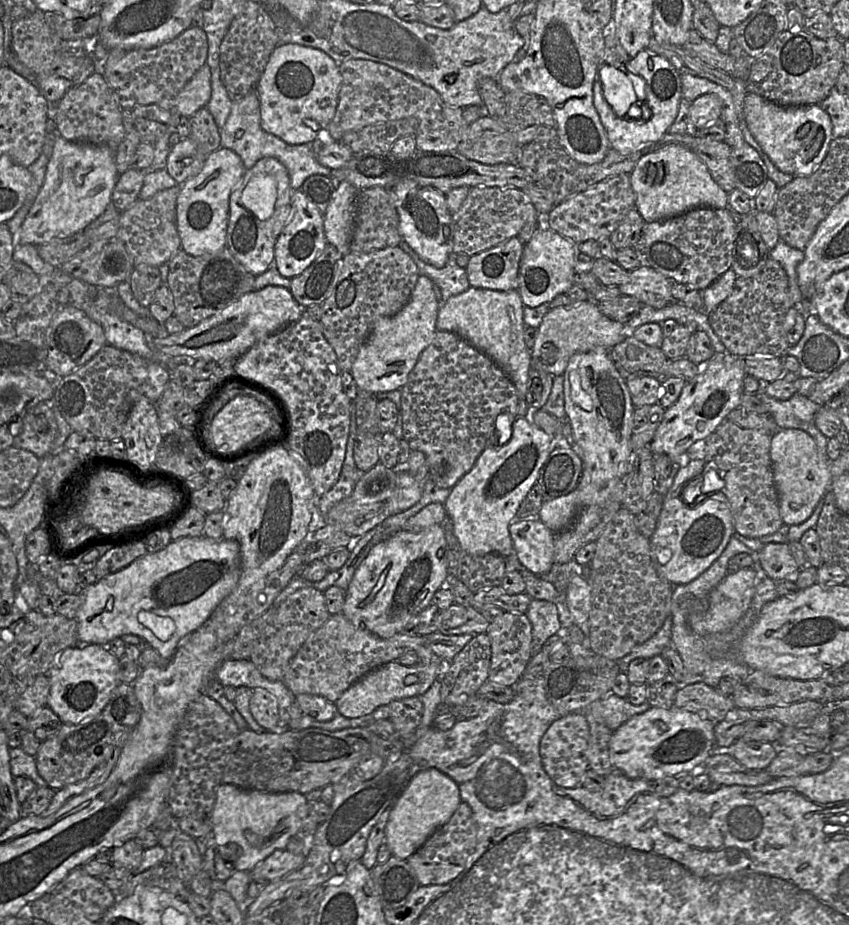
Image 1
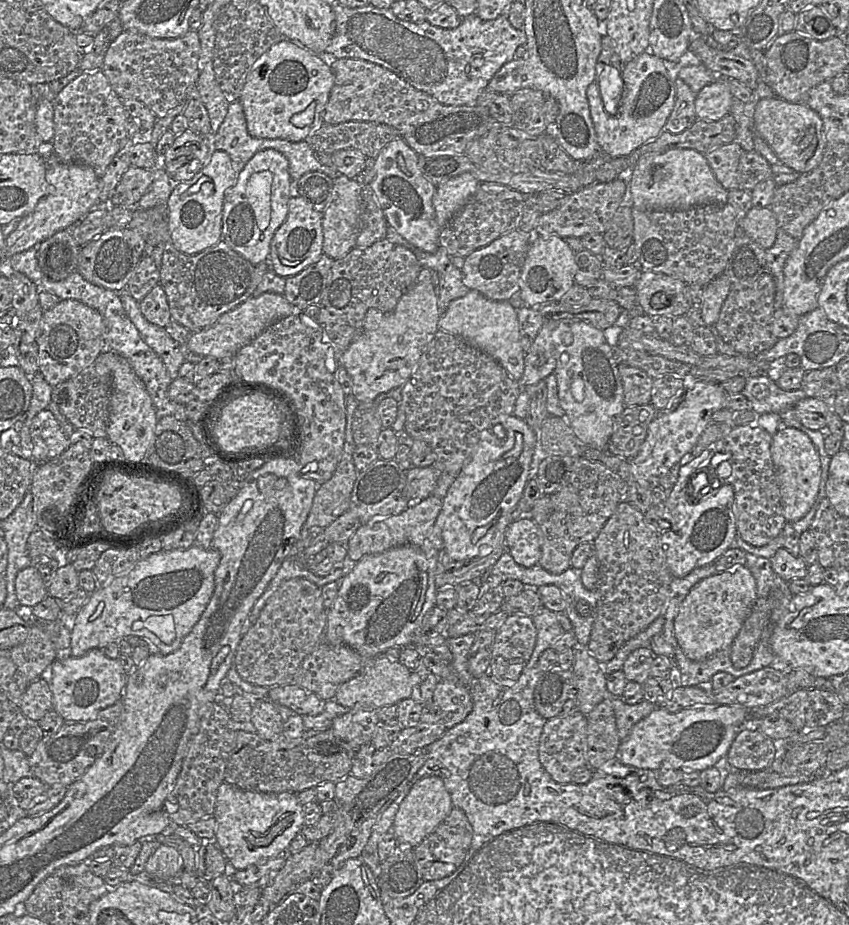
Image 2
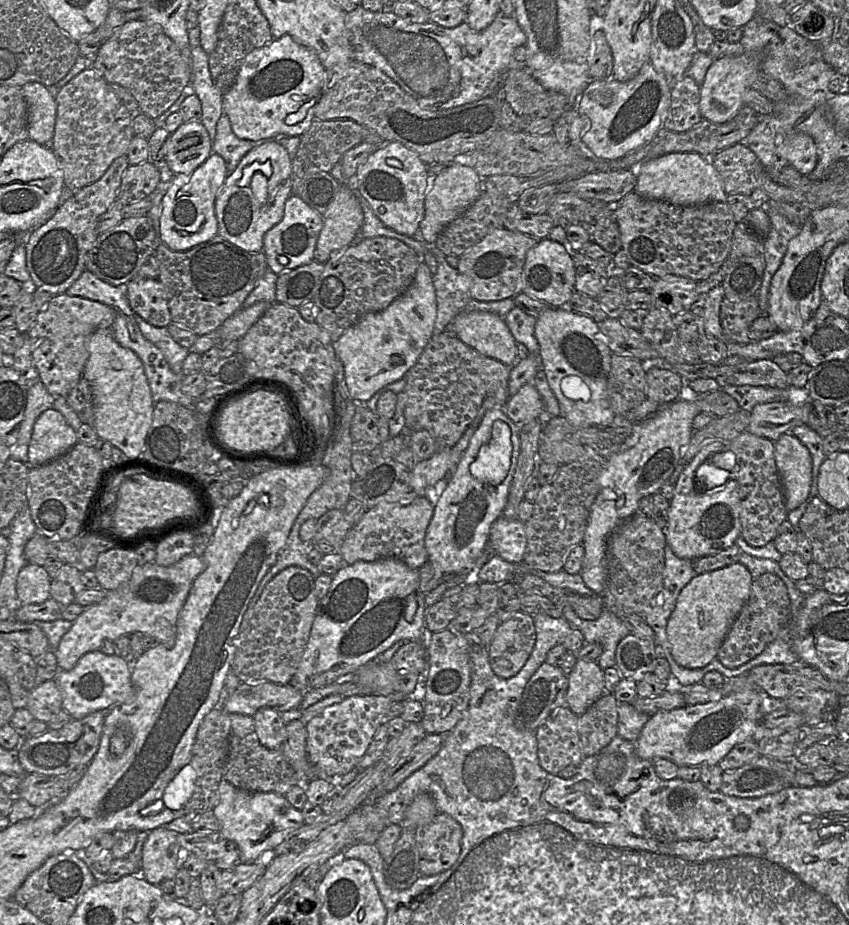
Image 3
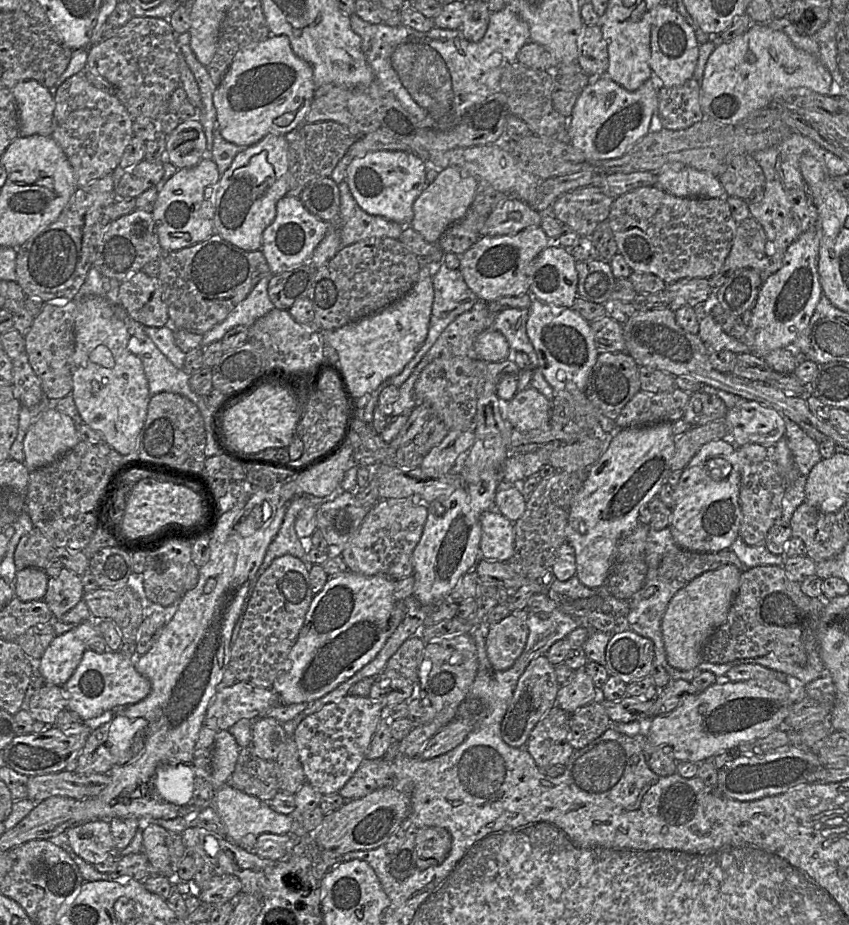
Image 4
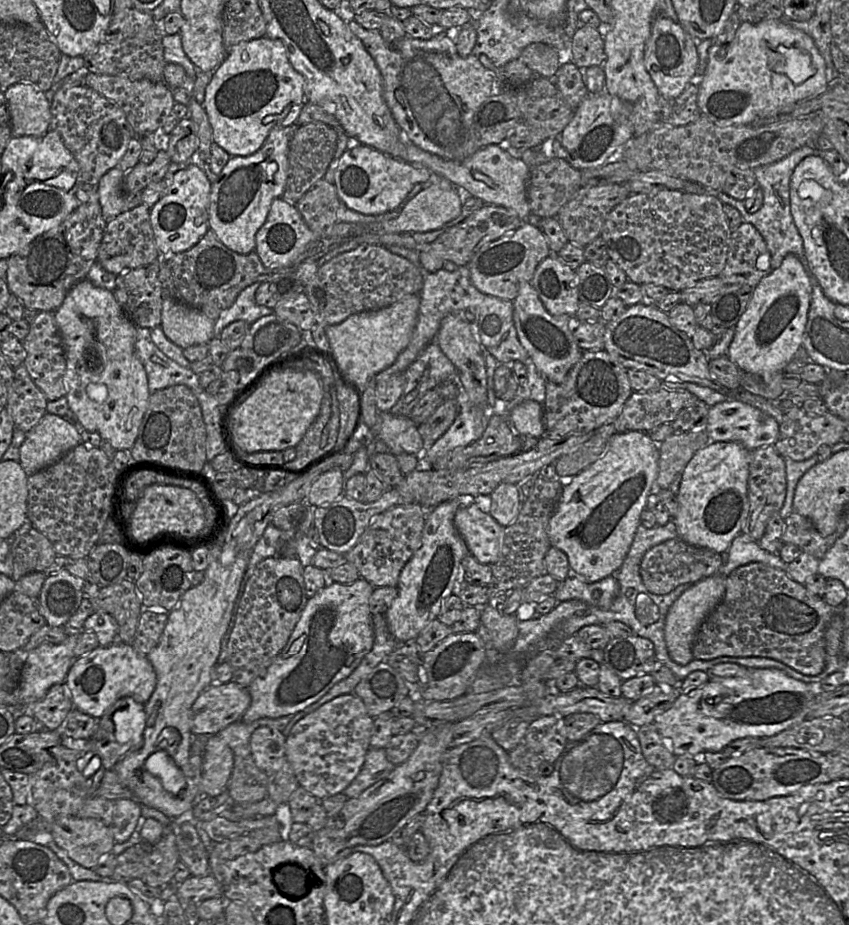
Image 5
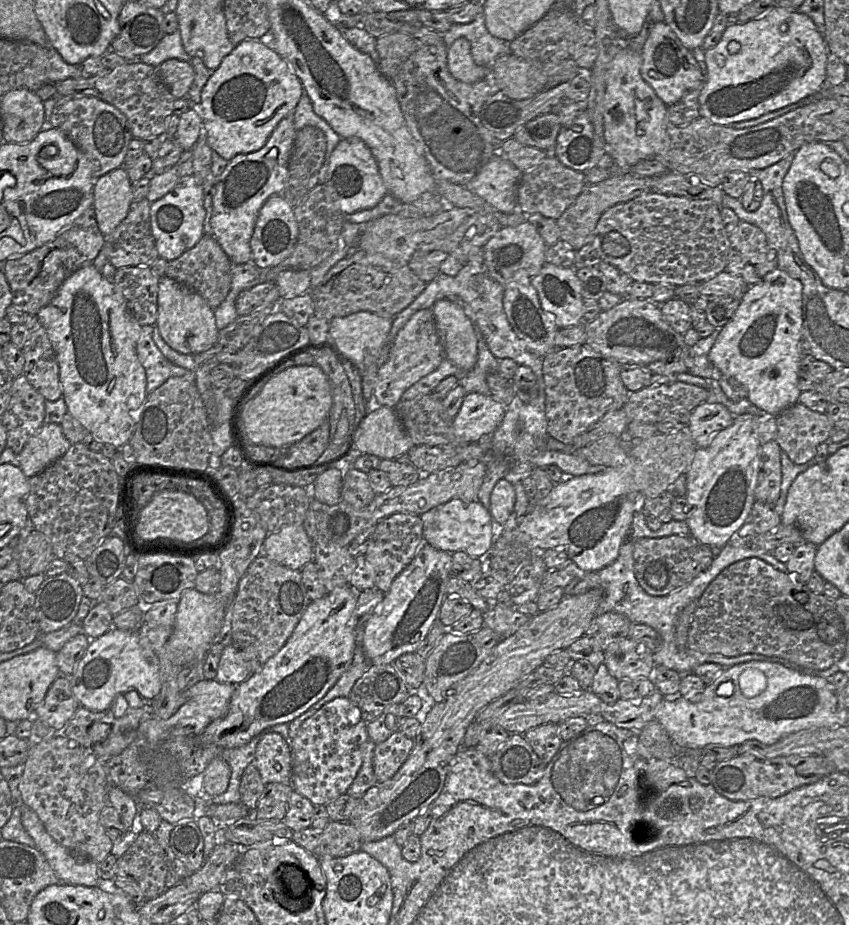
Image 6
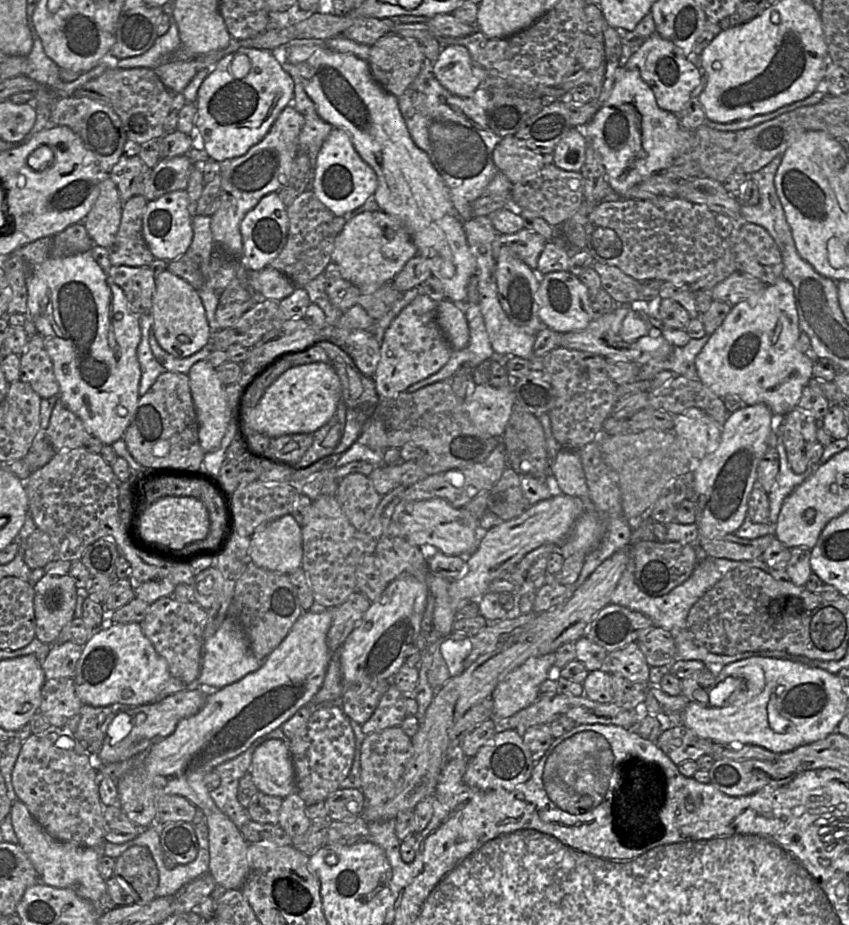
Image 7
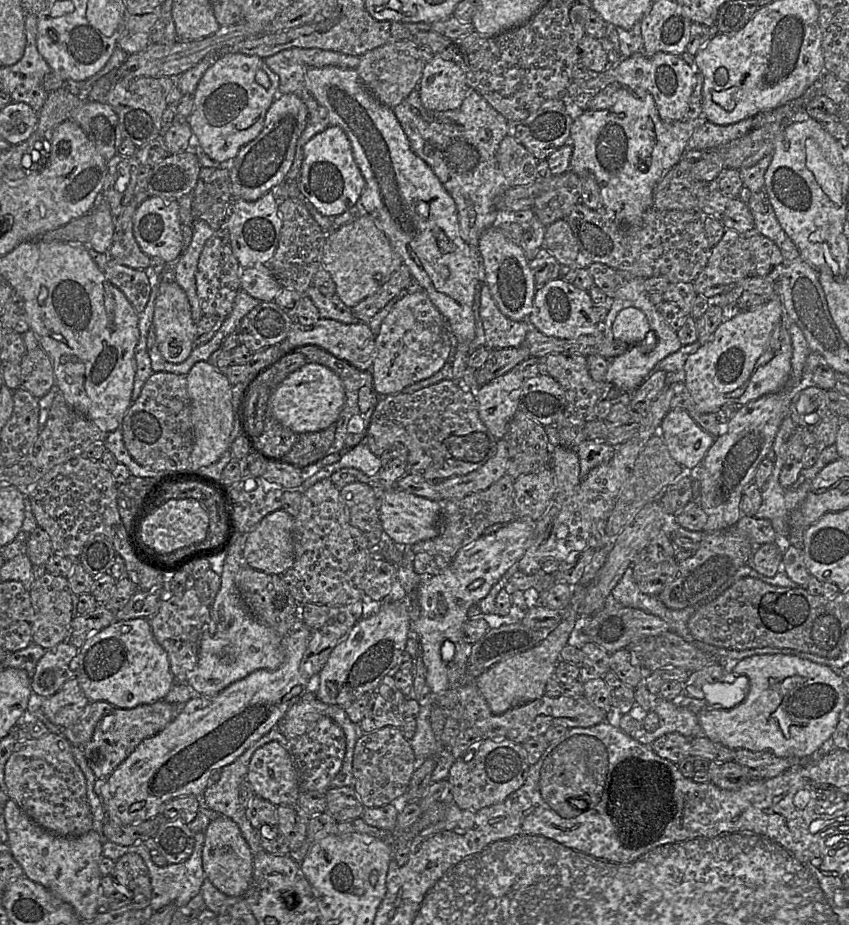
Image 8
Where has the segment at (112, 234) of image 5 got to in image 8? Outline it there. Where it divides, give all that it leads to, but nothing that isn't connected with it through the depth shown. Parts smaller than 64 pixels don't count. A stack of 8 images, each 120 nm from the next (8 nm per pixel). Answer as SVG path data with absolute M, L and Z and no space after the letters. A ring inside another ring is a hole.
M127 205L115 219L112 244L107 255L119 264L136 270L146 270L151 258L140 249L133 235L132 219L138 205Z

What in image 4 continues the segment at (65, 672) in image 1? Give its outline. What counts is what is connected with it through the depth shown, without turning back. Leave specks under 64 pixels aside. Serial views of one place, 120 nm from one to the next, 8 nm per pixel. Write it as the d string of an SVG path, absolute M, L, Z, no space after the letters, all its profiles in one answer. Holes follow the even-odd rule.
M88 649L62 687L67 695L67 709L77 713L84 721L96 718L104 712L111 712L116 707L135 704L151 691L150 681L137 671L134 659L129 659L119 651L96 653Z

